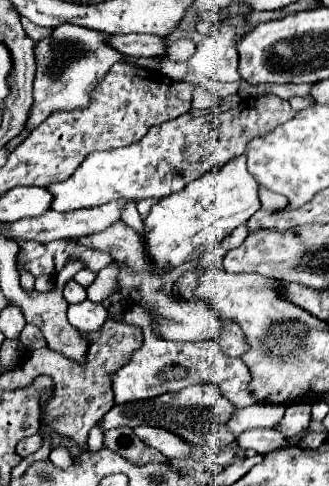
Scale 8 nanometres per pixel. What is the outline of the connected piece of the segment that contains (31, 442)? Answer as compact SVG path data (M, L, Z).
M39 433L31 435L31 437L23 437L16 445L16 451L22 458L35 453L39 447L43 445L43 437Z

